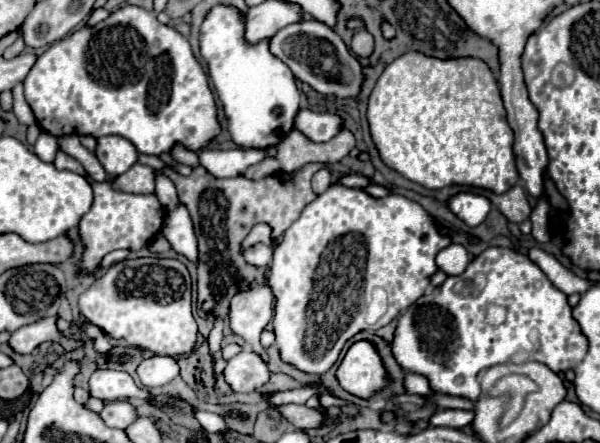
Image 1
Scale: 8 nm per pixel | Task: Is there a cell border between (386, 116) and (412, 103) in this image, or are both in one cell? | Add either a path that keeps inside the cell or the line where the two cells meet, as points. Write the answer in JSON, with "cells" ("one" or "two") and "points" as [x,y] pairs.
{"cells":"one","points":[[390,105]]}

